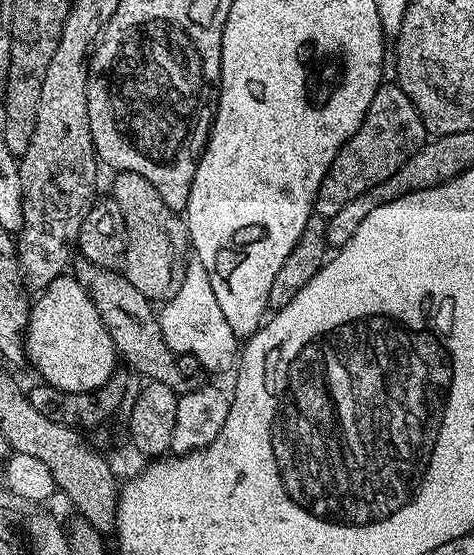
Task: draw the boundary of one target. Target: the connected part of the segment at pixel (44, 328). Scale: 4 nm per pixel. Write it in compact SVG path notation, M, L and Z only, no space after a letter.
M72 275L56 277L40 290L38 297L32 302L29 310L29 322L25 328L25 351L28 364L37 368L37 373L44 384L55 387L61 395L89 395L118 368L119 354L99 311L95 311L95 303L89 298L89 293Z

